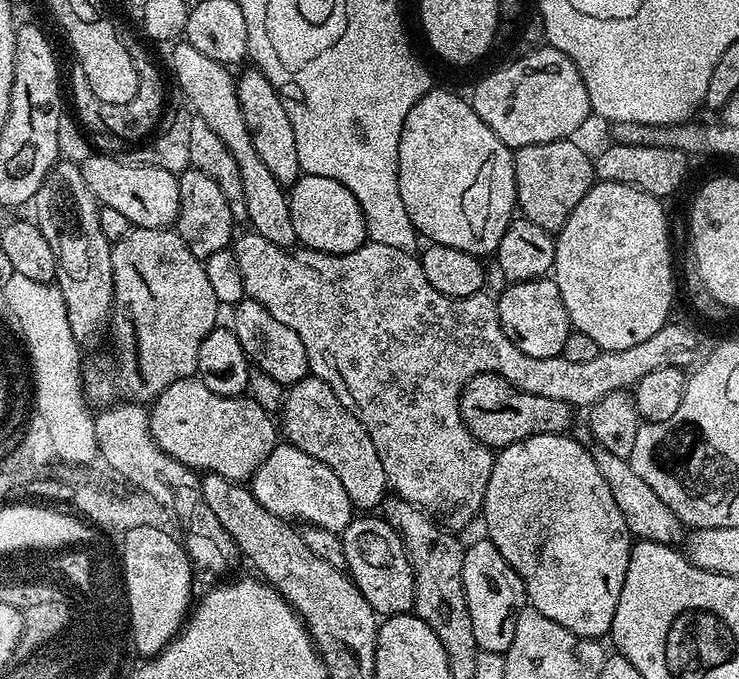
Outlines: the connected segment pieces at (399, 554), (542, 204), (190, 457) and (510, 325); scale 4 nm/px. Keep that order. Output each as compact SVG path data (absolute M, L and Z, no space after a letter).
M376 514L357 515L344 527L339 537L340 546L344 548L344 568L366 602L370 602L372 609L381 617L412 612L416 603L416 583L404 543L388 525L387 519L372 515Z
M575 139L542 142L515 149L512 165L516 183L516 208L523 219L542 226L542 230L553 234L570 218L574 206L594 183L594 160L576 145Z
M198 378L166 386L151 401L148 421L161 452L197 473L213 472L237 482L252 477L278 443L277 425L262 406L250 398L214 394Z
M555 279L517 280L507 286L509 288L496 300L496 313L506 338L510 338L522 354L530 354L530 358L545 360L560 355L573 326Z

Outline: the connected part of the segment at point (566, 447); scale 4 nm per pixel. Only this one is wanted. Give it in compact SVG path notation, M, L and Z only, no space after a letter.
M547 432L499 449L492 462L482 515L488 527L487 539L522 578L527 603L574 634L604 638L612 631L614 610L618 610L618 594L622 594L622 582L626 582L634 537L591 451L570 437Z

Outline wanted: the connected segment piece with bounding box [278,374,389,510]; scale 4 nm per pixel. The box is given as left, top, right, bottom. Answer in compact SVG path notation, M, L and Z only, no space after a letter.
M309 374L285 391L284 402L278 413L278 428L283 439L292 447L310 454L310 458L318 458L318 462L330 466L330 470L338 474L338 482L346 486L346 494L357 509L375 509L372 507L385 499L384 488L386 492L389 487L388 476L382 470L382 462L378 458L378 450L374 450L374 442L370 442L370 434L366 434L362 422L358 422L358 418L354 418L348 413L346 406L342 406L338 394L334 394L334 390L330 390L330 386L326 386L326 382L322 382L317 376Z

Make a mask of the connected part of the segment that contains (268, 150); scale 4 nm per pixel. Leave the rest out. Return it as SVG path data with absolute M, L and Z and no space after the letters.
M259 70L251 71L238 76L236 93L246 118L246 126L252 135L254 150L258 150L262 162L266 162L266 170L274 174L281 186L291 186L300 179L302 173L298 162L298 146L294 142L294 126L290 126L290 114L286 114L280 95L272 83Z

